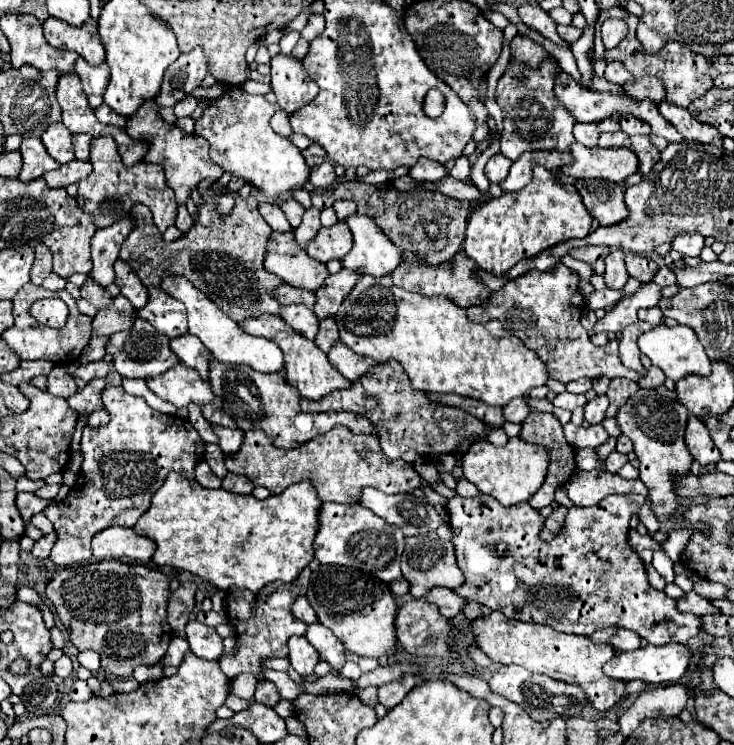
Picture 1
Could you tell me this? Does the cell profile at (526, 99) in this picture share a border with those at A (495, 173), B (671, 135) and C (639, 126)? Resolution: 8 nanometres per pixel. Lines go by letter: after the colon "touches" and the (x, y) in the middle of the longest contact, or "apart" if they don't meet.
A: touches (506, 157)
B: touches (559, 99)
C: apart

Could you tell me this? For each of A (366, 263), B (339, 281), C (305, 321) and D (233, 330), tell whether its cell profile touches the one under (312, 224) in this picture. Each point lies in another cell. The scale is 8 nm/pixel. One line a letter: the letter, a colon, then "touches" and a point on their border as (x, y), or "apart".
A: apart
B: apart
C: apart
D: apart

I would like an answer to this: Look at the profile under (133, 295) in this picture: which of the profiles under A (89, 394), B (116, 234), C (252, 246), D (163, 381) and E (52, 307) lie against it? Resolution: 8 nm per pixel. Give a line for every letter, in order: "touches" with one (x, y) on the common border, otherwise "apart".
A: apart
B: touches (114, 269)
C: touches (134, 270)
D: apart
E: apart

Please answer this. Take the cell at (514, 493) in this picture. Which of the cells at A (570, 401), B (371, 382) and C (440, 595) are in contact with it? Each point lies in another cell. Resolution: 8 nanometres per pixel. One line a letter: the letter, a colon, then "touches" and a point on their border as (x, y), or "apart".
A: apart
B: touches (492, 442)
C: apart

